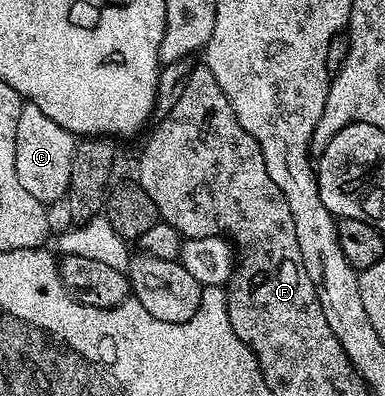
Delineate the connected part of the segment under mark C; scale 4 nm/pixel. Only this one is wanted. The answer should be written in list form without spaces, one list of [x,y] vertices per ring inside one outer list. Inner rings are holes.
[[[23,104],[20,119],[16,119],[16,175],[20,175],[20,184],[32,199],[51,203],[69,194],[75,144],[75,134],[60,127],[56,119],[48,119],[40,107]]]

